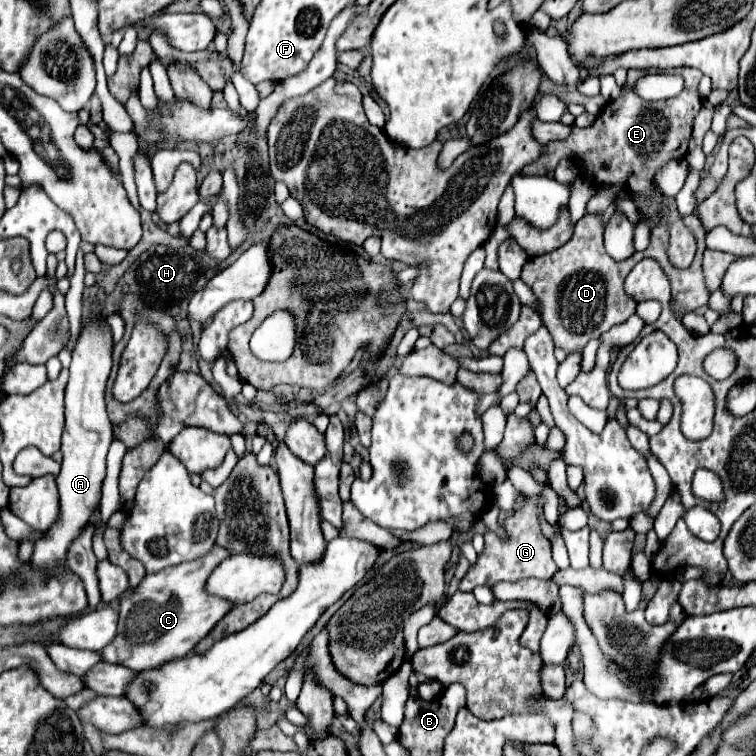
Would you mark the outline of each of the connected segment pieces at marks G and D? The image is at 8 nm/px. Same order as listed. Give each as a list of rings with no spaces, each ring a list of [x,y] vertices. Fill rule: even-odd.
[[[537,498],[529,500],[529,506],[517,510],[511,518],[505,520],[505,530],[507,530],[507,540],[499,540],[493,532],[485,534],[485,550],[477,558],[477,564],[469,568],[465,578],[459,584],[459,590],[471,592],[475,586],[493,586],[499,580],[523,580],[523,578],[541,578],[541,580],[551,580],[553,574],[557,572],[557,566],[551,558],[551,548],[547,546],[547,538],[541,534],[539,522],[537,522]]]
[[[585,214],[575,224],[575,232],[565,246],[561,246],[549,254],[541,254],[539,258],[531,258],[523,266],[521,278],[537,296],[537,314],[541,316],[541,322],[549,330],[557,348],[561,348],[565,354],[581,352],[589,340],[599,338],[611,326],[621,324],[629,316],[635,314],[637,302],[625,294],[623,280],[627,278],[627,274],[633,270],[633,266],[641,258],[655,258],[661,264],[661,268],[665,270],[665,274],[671,280],[671,296],[681,310],[693,312],[707,304],[711,292],[705,286],[703,268],[701,268],[703,250],[705,250],[705,230],[695,214],[681,216],[681,220],[695,234],[695,240],[697,240],[695,260],[685,270],[675,268],[667,256],[667,248],[669,248],[667,222],[659,222],[651,230],[647,250],[635,252],[631,258],[621,260],[621,262],[613,260],[605,252],[605,246],[603,246],[603,228],[605,226],[603,226],[603,216],[599,216],[599,214]]]

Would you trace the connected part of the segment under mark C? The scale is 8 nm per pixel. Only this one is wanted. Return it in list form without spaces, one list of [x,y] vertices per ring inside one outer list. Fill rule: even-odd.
[[[215,544],[205,556],[193,562],[183,562],[181,566],[147,574],[135,590],[125,592],[121,598],[117,638],[113,640],[113,646],[101,650],[101,658],[105,662],[129,666],[137,672],[185,658],[197,646],[197,642],[203,640],[235,606],[233,602],[225,602],[225,598],[217,598],[205,590],[209,574],[227,556],[231,556],[231,552]]]

